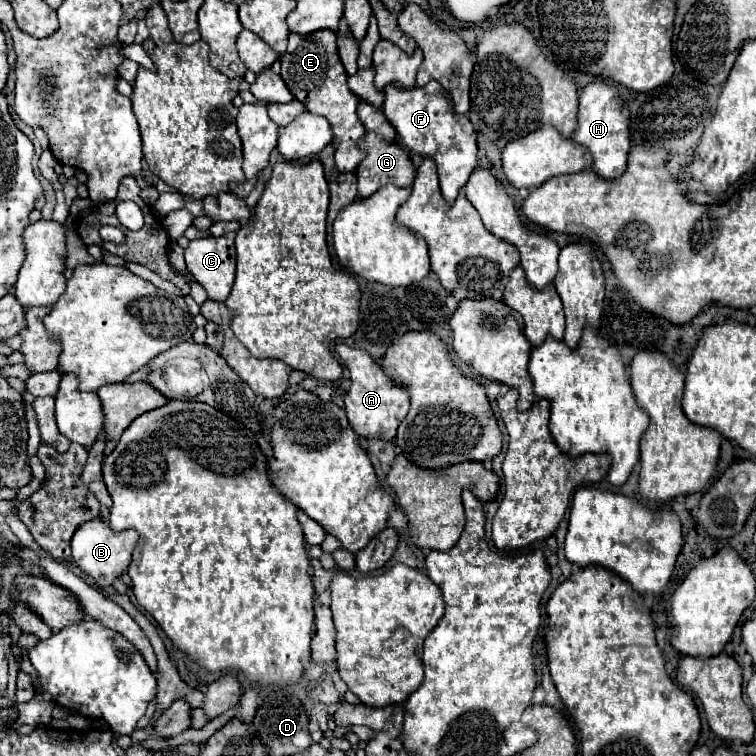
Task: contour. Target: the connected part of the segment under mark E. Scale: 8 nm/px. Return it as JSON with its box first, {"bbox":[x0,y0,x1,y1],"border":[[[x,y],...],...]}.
{"bbox":[280,28,366,172],"border":[[[322,28],[320,32],[312,32],[312,36],[296,36],[292,32],[288,40],[288,50],[280,58],[280,64],[282,64],[282,78],[288,90],[294,94],[294,98],[300,100],[308,112],[328,118],[332,132],[336,136],[338,170],[354,172],[360,160],[364,158],[364,150],[360,150],[358,140],[364,136],[366,130],[356,114],[356,106],[360,98],[356,98],[356,94],[346,84],[348,74],[344,72],[344,66],[340,64],[336,34],[328,28]]]}

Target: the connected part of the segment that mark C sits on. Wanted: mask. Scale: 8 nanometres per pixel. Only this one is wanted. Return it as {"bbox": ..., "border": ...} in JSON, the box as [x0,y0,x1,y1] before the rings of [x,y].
{"bbox":[186,232,236,302],"border":[[[228,232],[220,238],[202,238],[202,240],[192,240],[186,248],[186,268],[194,276],[196,282],[200,282],[208,298],[224,302],[228,298],[228,292],[232,290],[234,284],[234,266],[236,266],[236,250],[234,250],[234,236],[236,232]]]}

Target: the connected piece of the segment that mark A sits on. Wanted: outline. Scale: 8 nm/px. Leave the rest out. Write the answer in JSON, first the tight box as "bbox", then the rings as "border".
{"bbox":[336,344,410,440],"border":[[[336,344],[336,354],[348,366],[350,380],[352,380],[352,388],[346,392],[346,398],[344,398],[350,426],[358,436],[364,436],[364,438],[392,440],[396,436],[400,422],[408,414],[408,408],[410,408],[408,392],[404,390],[404,386],[398,386],[388,374],[384,374],[382,366],[374,362],[374,358],[368,356],[368,352],[364,352],[362,348]]]}

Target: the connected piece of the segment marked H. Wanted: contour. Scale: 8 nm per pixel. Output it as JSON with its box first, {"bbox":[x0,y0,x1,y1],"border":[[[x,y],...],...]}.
{"bbox":[572,80,630,178],"border":[[[604,80],[590,82],[580,92],[580,110],[578,110],[578,128],[572,138],[582,144],[594,158],[594,170],[602,178],[618,178],[626,170],[626,160],[630,152],[630,132],[628,132],[628,110],[620,100],[614,86]]]}

